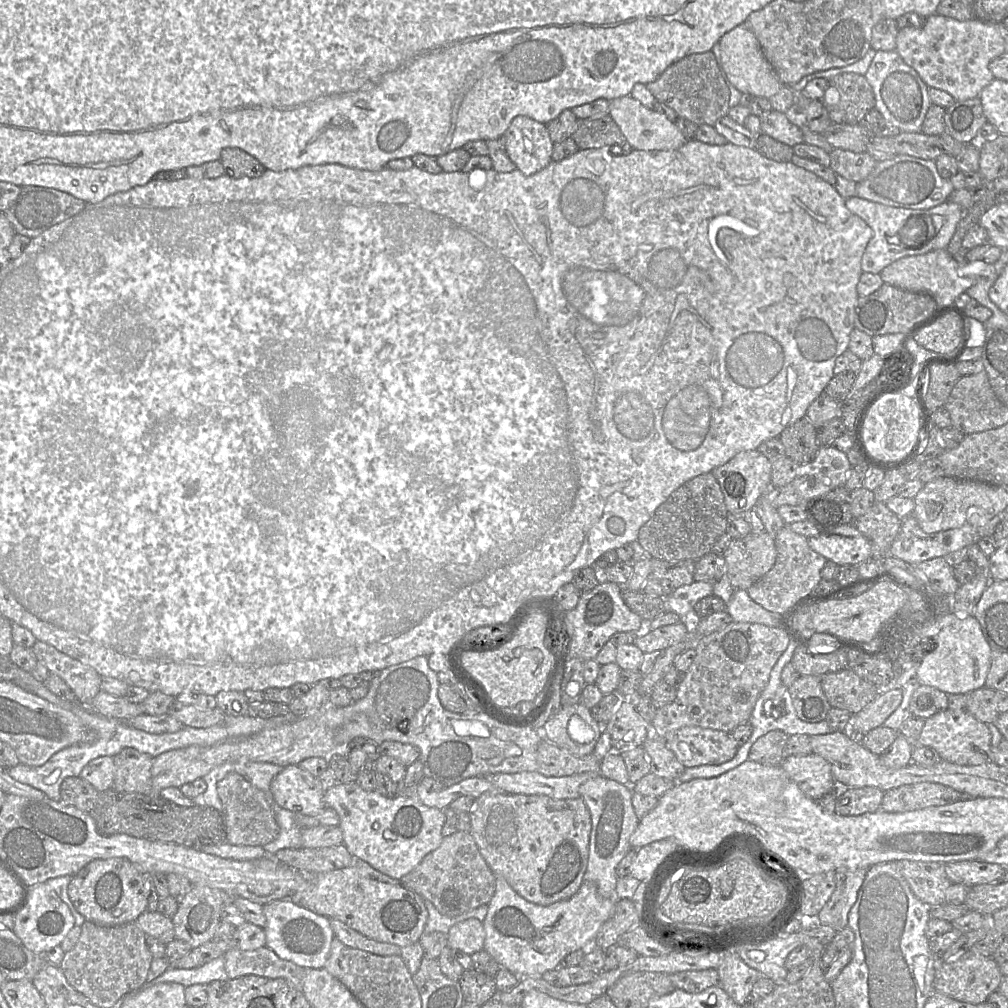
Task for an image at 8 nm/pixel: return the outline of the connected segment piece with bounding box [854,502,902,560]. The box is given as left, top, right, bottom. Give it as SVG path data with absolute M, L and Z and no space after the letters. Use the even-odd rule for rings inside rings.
M875 502L862 516L854 520L854 525L869 541L871 558L882 560L901 529L902 520L893 513L886 503Z

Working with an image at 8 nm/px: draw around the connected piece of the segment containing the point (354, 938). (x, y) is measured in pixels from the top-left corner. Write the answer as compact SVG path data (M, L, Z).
M330 919L330 925L335 938L346 946L379 956L401 955L399 946L370 939L339 920Z

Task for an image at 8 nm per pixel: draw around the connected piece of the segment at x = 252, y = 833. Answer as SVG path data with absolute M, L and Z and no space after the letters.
M227 774L218 782L217 793L223 806L228 844L264 847L278 837L280 827L266 794L243 776Z

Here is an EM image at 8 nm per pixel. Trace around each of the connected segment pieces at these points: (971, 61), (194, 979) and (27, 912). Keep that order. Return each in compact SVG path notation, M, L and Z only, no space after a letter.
M935 13L926 18L921 28L899 30L896 51L928 87L946 91L956 101L965 101L980 98L981 91L994 80L989 64L1006 52L1005 32L1004 28L971 19L959 21Z
M221 956L197 968L176 969L170 967L161 976L151 982L146 982L144 987L159 983L178 983L185 987L194 984L206 986L213 981L226 981L228 979L225 971L225 960Z
M37 883L26 889L24 903L15 914L14 920L14 934L27 949L43 956L47 951L59 946L75 926L75 918L70 909L47 883Z

